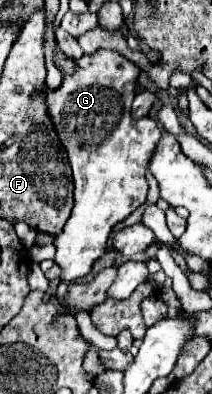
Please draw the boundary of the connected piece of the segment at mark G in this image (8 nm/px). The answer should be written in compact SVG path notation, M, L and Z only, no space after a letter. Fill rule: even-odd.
M104 48L72 62L76 62L76 72L62 78L60 88L52 90L44 84L42 90L38 88L32 94L38 96L44 92L48 118L52 118L54 130L66 148L76 192L72 214L62 234L54 238L54 262L60 264L62 276L50 282L44 300L54 296L60 282L74 282L86 276L94 260L104 256L106 240L114 224L122 222L146 200L146 166L156 148L156 140L162 136L156 120L144 116L134 122L130 114L140 74L134 62L116 50Z

